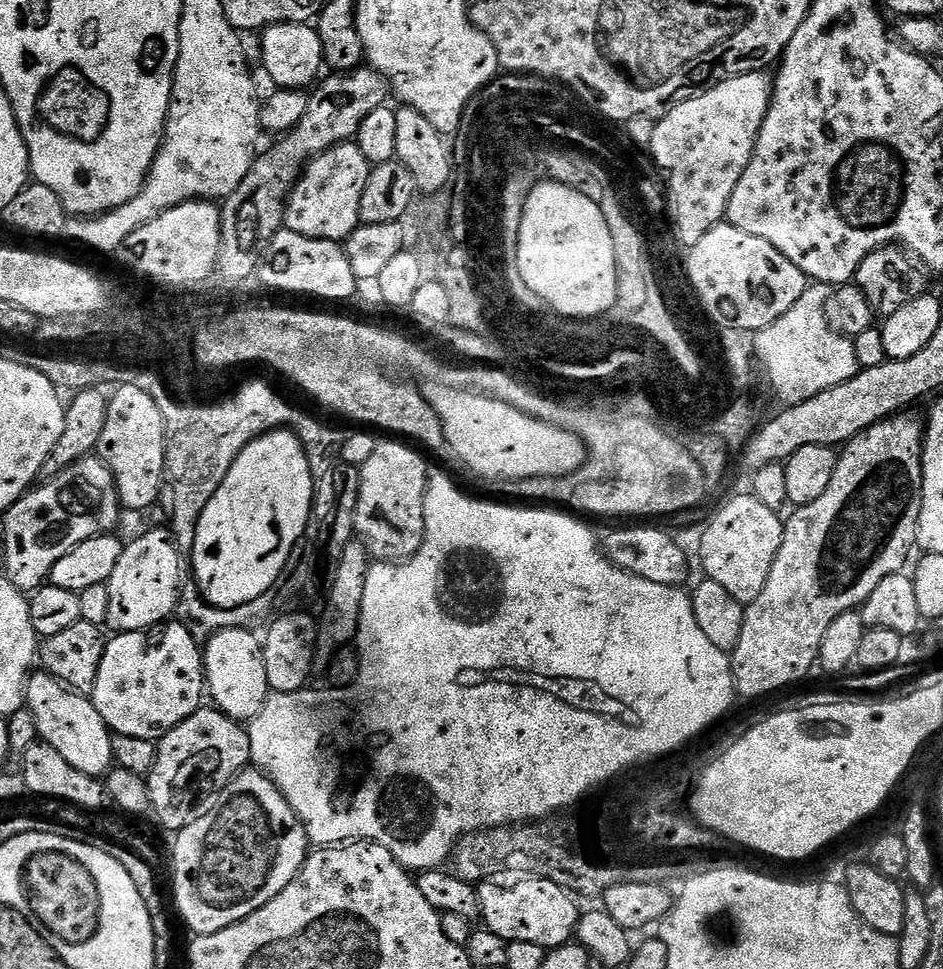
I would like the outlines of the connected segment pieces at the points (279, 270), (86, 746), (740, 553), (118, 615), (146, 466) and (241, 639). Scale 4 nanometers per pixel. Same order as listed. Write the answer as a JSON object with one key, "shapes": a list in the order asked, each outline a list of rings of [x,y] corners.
{"shapes":[[[[280,229],[266,246],[266,262],[259,267],[258,276],[274,290],[308,294],[324,300],[351,300],[357,295],[357,276],[347,251],[332,240],[306,238],[288,229]]],[[[36,670],[28,677],[26,707],[34,714],[37,737],[58,750],[58,754],[62,754],[62,758],[66,758],[74,770],[82,770],[82,774],[97,778],[107,777],[112,771],[113,733],[108,731],[102,714],[98,714],[87,695],[64,687],[49,672]]],[[[751,494],[732,496],[712,516],[712,521],[704,528],[700,536],[700,564],[704,567],[703,575],[718,582],[727,592],[738,598],[745,606],[754,602],[770,578],[774,558],[784,537],[784,520],[780,512],[770,510],[763,502]]],[[[167,527],[152,528],[137,540],[124,544],[118,566],[114,566],[114,574],[110,574],[107,582],[110,594],[107,627],[113,628],[113,633],[145,632],[165,623],[175,613],[182,587],[180,556],[181,549],[177,548]]],[[[121,384],[111,393],[106,410],[106,426],[102,426],[102,438],[98,438],[98,459],[112,472],[121,505],[132,512],[144,512],[160,498],[164,481],[164,423],[162,410],[146,390]]],[[[247,627],[227,628],[211,636],[202,648],[206,692],[210,700],[212,696],[211,703],[230,719],[241,722],[253,720],[270,695],[262,640],[254,633]]]]}

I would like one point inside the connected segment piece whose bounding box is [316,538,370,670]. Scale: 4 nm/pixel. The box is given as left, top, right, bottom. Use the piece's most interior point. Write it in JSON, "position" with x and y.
{"position":[339,625]}

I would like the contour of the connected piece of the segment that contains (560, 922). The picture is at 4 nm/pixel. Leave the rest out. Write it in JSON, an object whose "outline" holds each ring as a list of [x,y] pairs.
{"outline":[[[520,878],[513,888],[503,888],[500,882],[479,885],[480,915],[483,927],[489,928],[498,938],[509,942],[534,942],[545,950],[560,948],[575,937],[576,923],[582,908],[576,905],[577,897],[554,882]]]}

